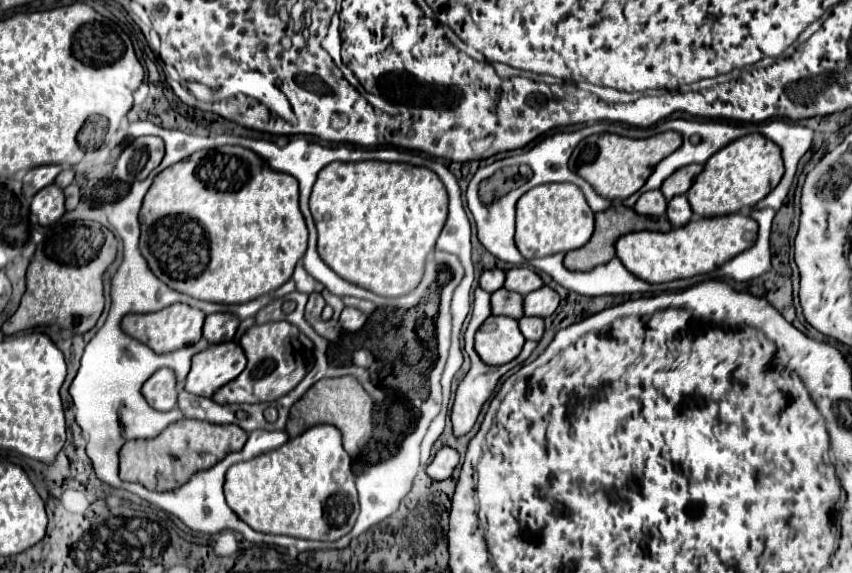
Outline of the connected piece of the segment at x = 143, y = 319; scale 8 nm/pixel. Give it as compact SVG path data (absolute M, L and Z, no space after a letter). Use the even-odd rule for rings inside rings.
M176 303L176 305L170 305L170 307L156 311L156 313L146 313L146 315L130 313L130 315L126 315L122 319L122 331L126 335L142 341L150 349L154 349L154 353L170 353L170 351L176 351L180 347L194 345L202 337L204 317L206 315L200 309L194 309L194 307L184 305L184 303Z

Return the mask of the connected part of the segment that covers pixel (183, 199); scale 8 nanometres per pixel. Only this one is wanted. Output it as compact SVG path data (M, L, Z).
M234 145L198 151L160 171L144 197L140 229L140 251L152 273L174 291L212 303L246 303L278 289L290 279L288 263L292 261L294 271L308 243L308 229L298 209L298 181L270 169L254 151Z

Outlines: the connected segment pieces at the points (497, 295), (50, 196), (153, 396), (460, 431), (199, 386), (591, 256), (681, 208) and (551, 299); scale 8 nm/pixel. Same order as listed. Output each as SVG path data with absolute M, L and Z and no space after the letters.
M504 287L492 293L492 315L508 315L514 319L522 317L522 295L506 291Z
M58 185L44 187L34 195L32 199L32 213L38 217L40 225L50 225L56 223L64 215L64 193Z
M158 369L142 387L146 401L158 411L170 411L176 407L178 391L176 391L176 377L170 369Z
M474 355L474 359L470 359L472 367L466 373L466 377L460 381L458 389L456 389L456 399L454 399L454 407L452 407L452 423L454 423L454 435L466 435L480 411L482 405L488 401L488 397L492 395L498 379L510 371L512 367L500 365L500 367L492 367L492 365L484 365L478 355Z
M216 343L192 357L192 369L186 377L186 391L212 397L216 389L238 377L246 367L244 351L238 343Z
M614 201L606 211L596 213L596 229L594 229L592 239L578 251L570 251L564 255L564 267L570 271L590 271L598 265L604 265L616 257L614 245L622 235L632 233L632 231L660 231L662 221L664 221L664 217L662 219L660 217L644 217L644 215L638 215L634 209L624 207L620 201Z
M678 195L674 199L668 201L668 209L666 209L666 217L674 227L682 227L690 221L692 217L692 209L690 203L686 199L686 195Z
M548 285L536 289L534 293L528 293L524 297L524 315L534 315L534 317L548 317L556 311L560 303L560 297L554 289Z

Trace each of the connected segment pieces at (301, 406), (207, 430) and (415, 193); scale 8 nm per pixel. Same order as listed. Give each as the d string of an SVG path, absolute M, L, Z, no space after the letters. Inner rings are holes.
M352 375L350 377L336 377L336 379L320 379L292 407L286 431L290 437L298 437L308 427L314 427L318 423L334 425L342 431L342 443L344 443L344 449L348 451L348 455L356 457L372 437L372 431L374 431L372 411L374 411L372 397L364 391L364 387Z
M180 419L168 425L154 439L126 441L120 451L120 479L142 483L150 491L170 491L180 487L196 471L214 467L232 451L240 451L248 433L238 425L214 425L208 421Z
M338 161L318 175L310 211L318 229L318 253L334 273L382 297L402 297L422 279L426 255L448 215L448 195L438 175L426 167Z

